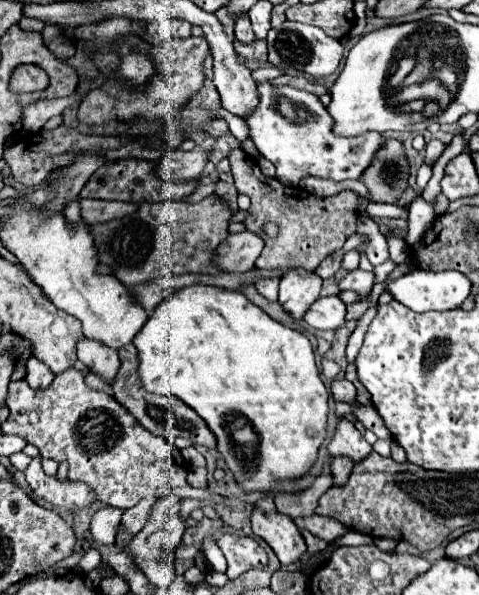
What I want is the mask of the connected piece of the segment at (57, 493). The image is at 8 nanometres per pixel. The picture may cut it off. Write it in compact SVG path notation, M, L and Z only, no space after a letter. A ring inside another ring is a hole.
M40 457L32 459L32 463L24 471L24 475L26 475L26 481L30 483L32 491L40 499L46 499L48 503L52 503L54 507L62 507L62 509L76 513L84 507L90 507L90 503L96 501L94 491L86 483L70 481L68 477L58 479L58 475L46 475L42 471Z

